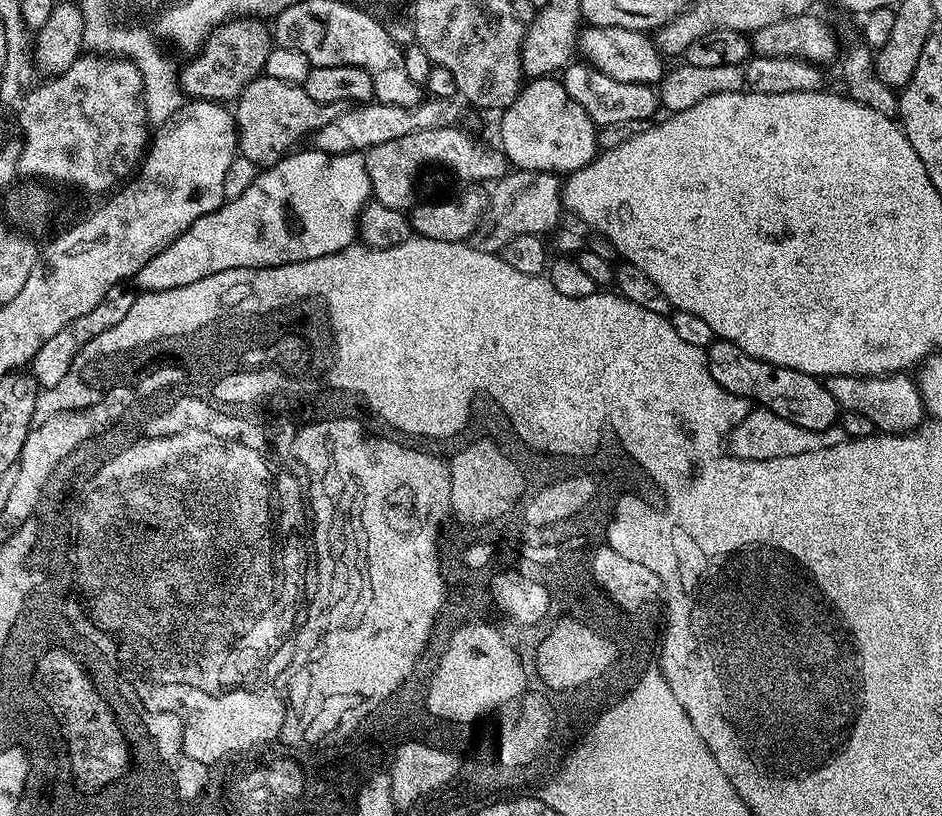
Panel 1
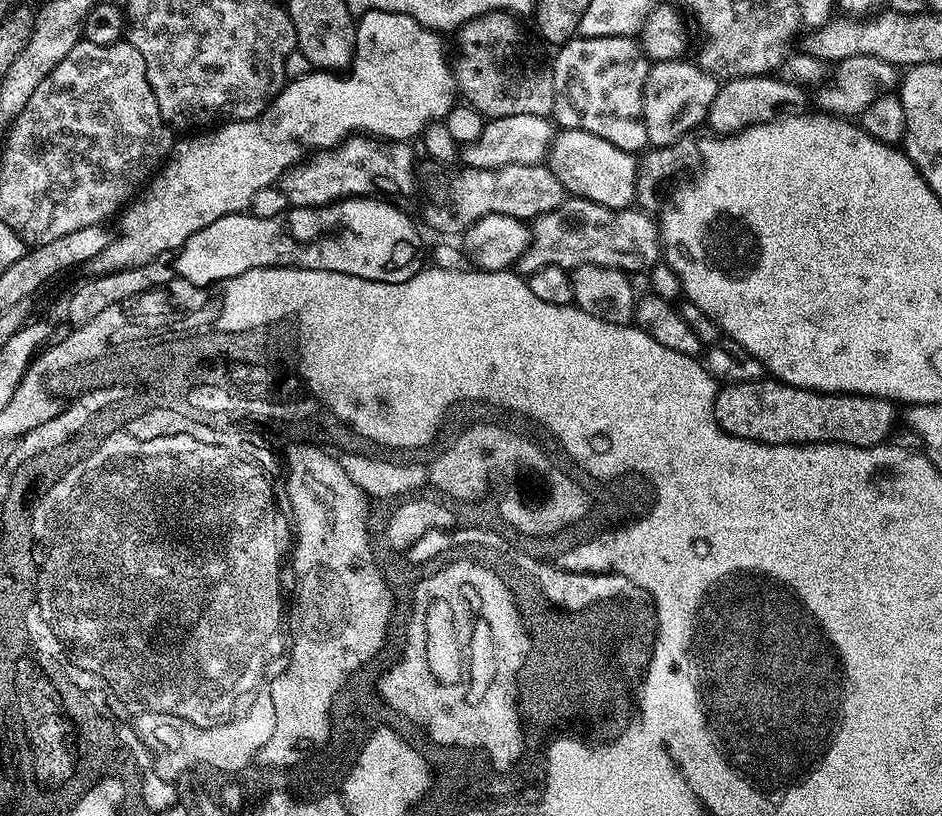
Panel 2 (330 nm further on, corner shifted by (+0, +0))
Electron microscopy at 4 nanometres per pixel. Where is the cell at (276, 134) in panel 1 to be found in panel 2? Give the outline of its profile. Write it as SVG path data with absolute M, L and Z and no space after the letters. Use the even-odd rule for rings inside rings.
M356 136L344 141L335 150L322 150L311 158L293 166L280 177L278 187L286 194L293 208L325 208L339 200L349 198L387 198L392 202L404 202L407 196L417 195L416 168L412 165L412 152L404 142L379 142L374 138Z

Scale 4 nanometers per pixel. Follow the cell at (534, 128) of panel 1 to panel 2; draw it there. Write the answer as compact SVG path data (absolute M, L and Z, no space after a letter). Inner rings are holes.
M566 128L555 133L552 139L551 151L547 155L546 166L562 182L565 193L572 198L583 198L598 202L598 206L615 208L617 210L629 207L636 198L636 169L638 160L635 155L610 142L606 138L598 138L594 134L586 134L586 130Z

